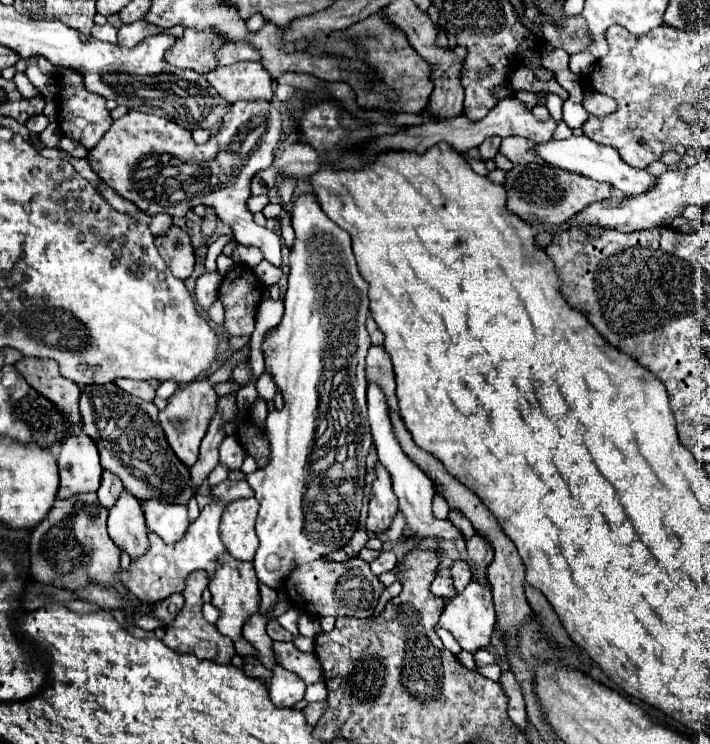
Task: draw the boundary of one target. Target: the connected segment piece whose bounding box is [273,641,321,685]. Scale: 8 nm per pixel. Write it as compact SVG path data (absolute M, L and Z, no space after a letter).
M292 642L273 643L273 650L277 663L285 667L287 671L297 673L301 679L305 679L307 685L317 683L321 679L321 665L315 653L303 653Z

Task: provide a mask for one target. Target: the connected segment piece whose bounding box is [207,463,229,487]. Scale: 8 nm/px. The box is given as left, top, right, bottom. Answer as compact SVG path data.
M217 465L211 473L209 473L209 477L207 477L207 481L209 481L209 485L213 487L213 485L217 485L219 481L225 481L227 479L227 473L229 473L229 469L225 467L225 465Z

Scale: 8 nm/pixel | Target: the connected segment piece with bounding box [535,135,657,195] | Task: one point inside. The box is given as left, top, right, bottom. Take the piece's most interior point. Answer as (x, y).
(580, 155)

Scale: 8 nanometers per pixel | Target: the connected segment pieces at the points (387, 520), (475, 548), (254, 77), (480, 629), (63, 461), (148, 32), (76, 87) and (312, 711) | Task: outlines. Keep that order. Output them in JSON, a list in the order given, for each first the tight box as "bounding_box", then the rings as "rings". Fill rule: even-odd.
[{"bounding_box":[365,465,399,537],"rings":[[[375,465],[375,471],[377,471],[377,479],[373,481],[375,497],[369,501],[369,517],[365,523],[369,537],[377,537],[379,533],[387,531],[399,509],[389,473],[385,471],[383,465]]]},{"bounding_box":[467,535,493,577],"rings":[[[473,535],[469,541],[467,541],[467,551],[469,551],[469,557],[475,561],[477,565],[477,571],[479,571],[479,577],[483,577],[483,569],[491,563],[493,559],[493,549],[491,545],[481,537],[481,535]]]},{"bounding_box":[207,63,271,105],"rings":[[[235,63],[231,67],[217,67],[207,73],[209,85],[217,89],[219,97],[229,105],[237,101],[271,101],[271,75],[263,69],[261,63]]]},{"bounding_box":[439,581,497,653],"rings":[[[473,581],[473,583],[469,583],[465,587],[465,591],[461,595],[455,595],[453,599],[447,601],[447,605],[445,605],[443,613],[441,613],[439,625],[443,629],[447,629],[465,651],[475,653],[475,651],[479,651],[479,649],[489,645],[495,621],[497,621],[497,617],[495,617],[495,609],[493,609],[491,591],[487,587],[483,587],[483,585]]]},{"bounding_box":[57,433,103,499],"rings":[[[85,433],[71,435],[61,443],[57,465],[61,477],[57,499],[69,499],[77,493],[95,493],[99,489],[103,473],[99,451]]]},{"bounding_box":[119,19,163,45],"rings":[[[145,19],[135,21],[131,25],[121,25],[121,29],[119,29],[119,45],[137,45],[141,39],[157,35],[157,33],[163,33],[163,29],[153,27]]]},{"bounding_box":[55,69,113,149],"rings":[[[59,69],[55,75],[55,83],[59,87],[57,109],[59,109],[59,125],[61,125],[63,135],[79,141],[87,149],[93,149],[113,123],[113,119],[105,107],[105,99],[101,95],[89,93],[83,85],[83,77],[75,69]]]},{"bounding_box":[303,701,327,725],"rings":[[[321,701],[321,703],[309,703],[309,705],[303,709],[303,713],[305,713],[305,717],[307,717],[307,723],[309,723],[309,725],[317,725],[317,721],[319,721],[321,715],[325,713],[325,709],[327,709],[327,703],[325,703],[325,701]]]}]

